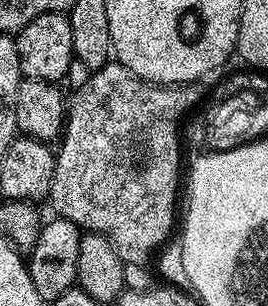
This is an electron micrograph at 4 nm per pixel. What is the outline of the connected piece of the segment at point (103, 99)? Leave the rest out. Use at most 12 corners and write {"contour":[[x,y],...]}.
{"contour":[[115,60],[66,106],[50,203],[142,266],[205,83]]}

